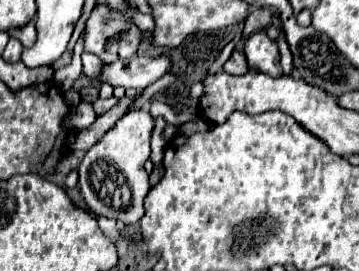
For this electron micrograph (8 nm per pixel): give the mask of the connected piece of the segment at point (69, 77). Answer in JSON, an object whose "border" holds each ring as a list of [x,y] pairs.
{"border":[[[84,31],[81,34],[81,38],[78,39],[74,46],[74,54],[71,63],[65,66],[63,69],[58,69],[55,72],[54,79],[57,84],[60,85],[60,88],[63,92],[71,90],[74,82],[82,73],[81,55],[84,52],[83,36]]]}

